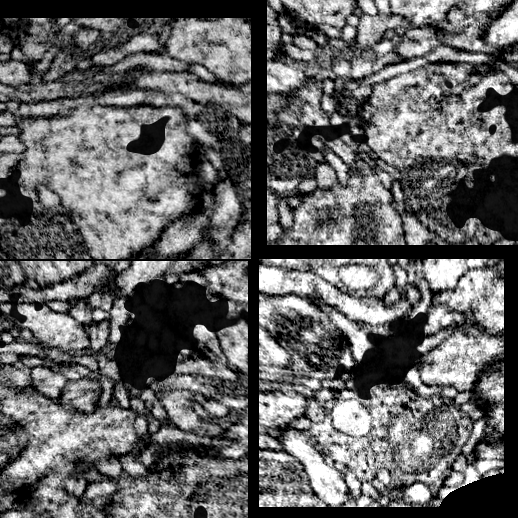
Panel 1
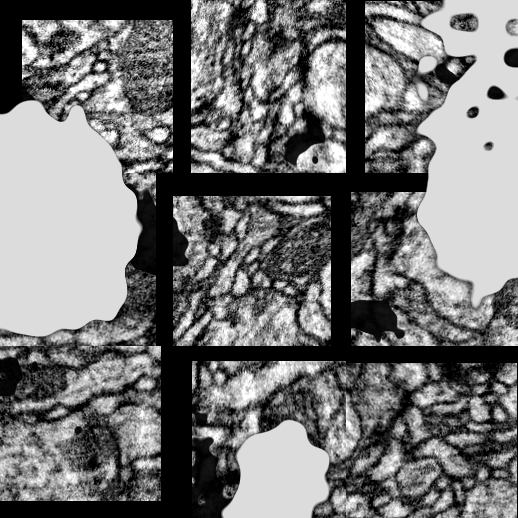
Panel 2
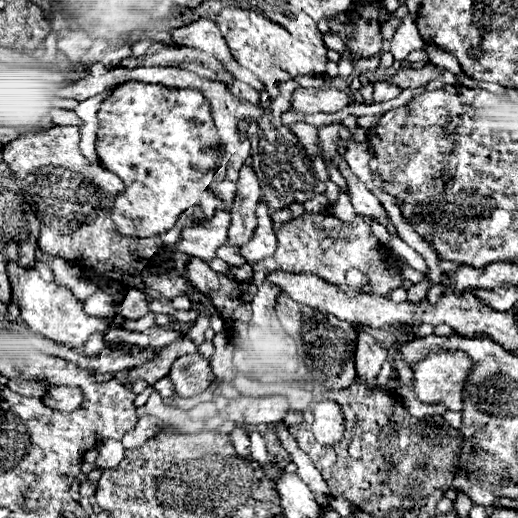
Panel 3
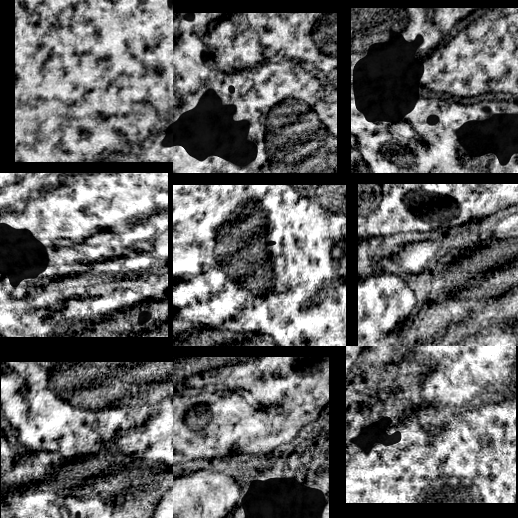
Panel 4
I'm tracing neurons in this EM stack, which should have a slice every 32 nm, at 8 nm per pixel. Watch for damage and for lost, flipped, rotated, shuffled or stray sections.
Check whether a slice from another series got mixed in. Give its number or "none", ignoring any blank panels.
4

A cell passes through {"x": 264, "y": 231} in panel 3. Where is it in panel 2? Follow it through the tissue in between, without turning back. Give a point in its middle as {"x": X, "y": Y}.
{"x": 309, "y": 314}

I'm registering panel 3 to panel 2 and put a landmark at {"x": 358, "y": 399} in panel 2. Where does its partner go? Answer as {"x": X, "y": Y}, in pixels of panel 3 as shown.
{"x": 246, "y": 306}

